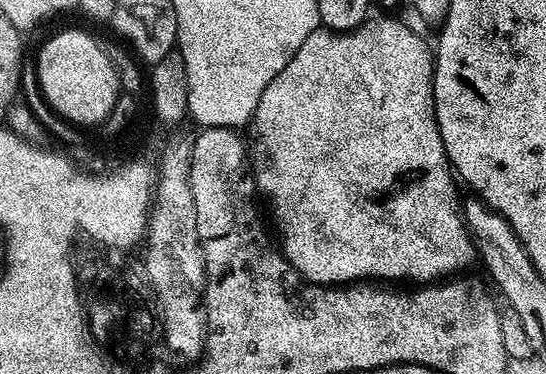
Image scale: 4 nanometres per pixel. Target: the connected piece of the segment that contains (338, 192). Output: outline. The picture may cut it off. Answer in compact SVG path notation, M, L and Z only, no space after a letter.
M370 17L361 23L354 30L326 30L318 28L315 32L311 32L311 36L307 36L307 40L303 40L303 44L299 44L299 52L295 52L295 56L291 56L291 60L287 60L287 68L283 68L283 72L279 72L279 76L275 76L275 80L271 80L271 84L267 84L267 88L263 88L263 96L259 96L259 104L255 108L251 119L251 127L253 126L253 134L257 139L251 142L251 173L255 179L256 189L259 194L269 201L269 210L273 213L273 222L277 225L277 230L281 233L281 242L279 241L279 249L285 255L285 259L293 265L293 267L301 273L301 277L310 284L319 286L336 286L342 284L357 284L362 280L377 280L373 278L390 278L393 282L401 282L406 278L409 282L417 282L413 284L433 284L438 280L448 279L456 270L465 270L469 265L475 262L475 245L473 243L473 235L469 232L469 227L465 224L465 216L463 213L462 199L457 199L458 179L455 177L455 171L449 164L449 157L445 151L443 144L443 136L439 132L439 124L437 123L437 113L433 107L433 59L434 51L412 30L409 26L404 26L397 18L376 18Z

